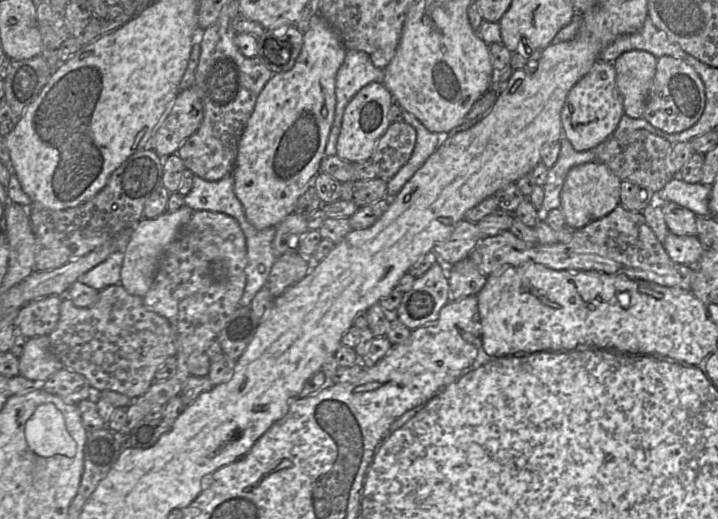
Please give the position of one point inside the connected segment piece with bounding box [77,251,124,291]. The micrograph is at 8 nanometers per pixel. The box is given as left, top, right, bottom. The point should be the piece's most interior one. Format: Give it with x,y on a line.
107,273

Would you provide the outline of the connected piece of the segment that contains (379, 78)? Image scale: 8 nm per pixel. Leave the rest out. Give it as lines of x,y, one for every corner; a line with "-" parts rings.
347,50
345,59
336,74
335,115
325,147
325,156
336,155
336,143
347,104
364,86
371,82
383,84
384,76
384,69
375,67
366,52

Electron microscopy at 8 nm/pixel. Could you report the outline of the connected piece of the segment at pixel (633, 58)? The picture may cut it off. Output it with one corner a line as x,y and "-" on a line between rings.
632,50
620,55
614,64
616,85
623,98
624,114
642,118
656,72
657,58
649,52

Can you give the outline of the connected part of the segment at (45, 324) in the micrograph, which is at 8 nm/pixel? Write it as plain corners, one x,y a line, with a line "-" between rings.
48,296
31,301
17,311
16,327
25,338
49,335
60,317
62,297

